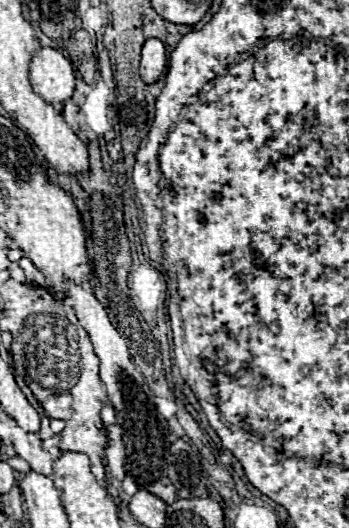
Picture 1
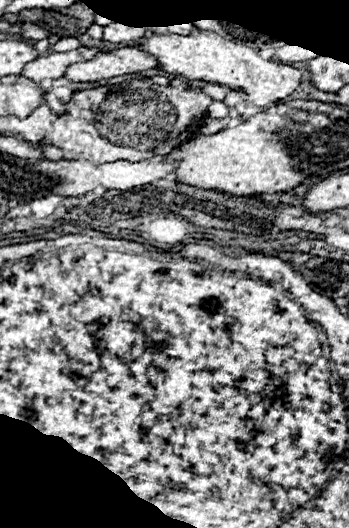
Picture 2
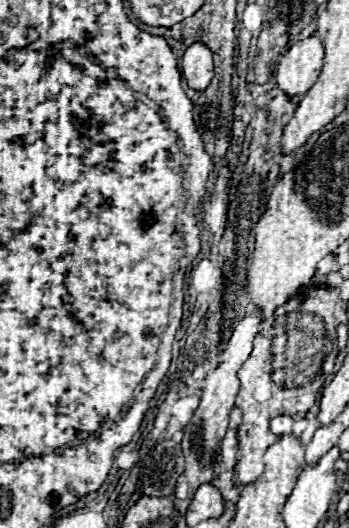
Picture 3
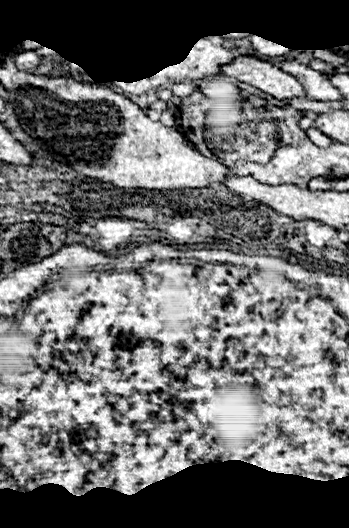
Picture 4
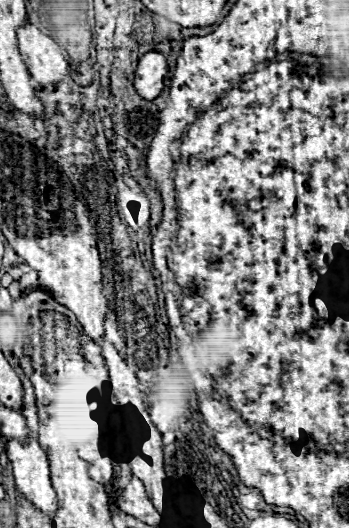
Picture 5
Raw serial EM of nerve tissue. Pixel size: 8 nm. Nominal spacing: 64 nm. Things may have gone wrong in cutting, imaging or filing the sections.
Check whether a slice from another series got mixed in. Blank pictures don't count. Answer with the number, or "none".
none

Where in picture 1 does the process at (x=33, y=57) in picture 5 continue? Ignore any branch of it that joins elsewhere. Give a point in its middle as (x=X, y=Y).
(x=51, y=73)

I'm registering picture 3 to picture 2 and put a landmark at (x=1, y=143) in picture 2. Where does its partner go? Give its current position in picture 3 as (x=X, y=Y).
(x=230, y=468)

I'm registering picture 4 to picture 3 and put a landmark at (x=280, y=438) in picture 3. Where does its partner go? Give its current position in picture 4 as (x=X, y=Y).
(x=332, y=135)

